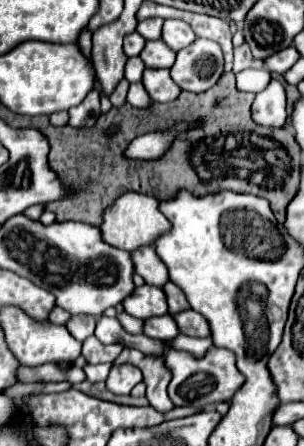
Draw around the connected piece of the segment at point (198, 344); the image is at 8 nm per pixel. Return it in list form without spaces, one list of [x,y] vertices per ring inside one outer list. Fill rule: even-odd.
[[[180,333],[176,339],[166,343],[168,350],[183,350],[198,357],[204,356],[206,351],[213,345],[211,337],[195,338],[182,335],[182,333]]]

